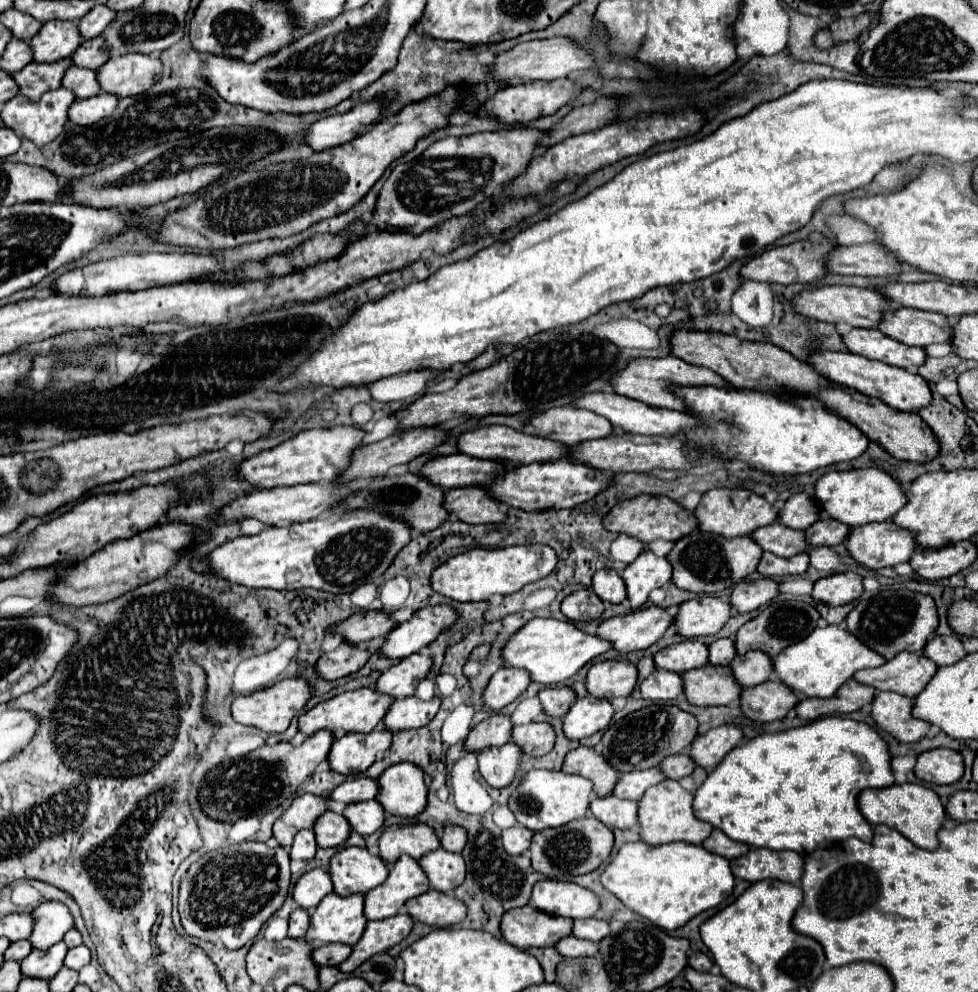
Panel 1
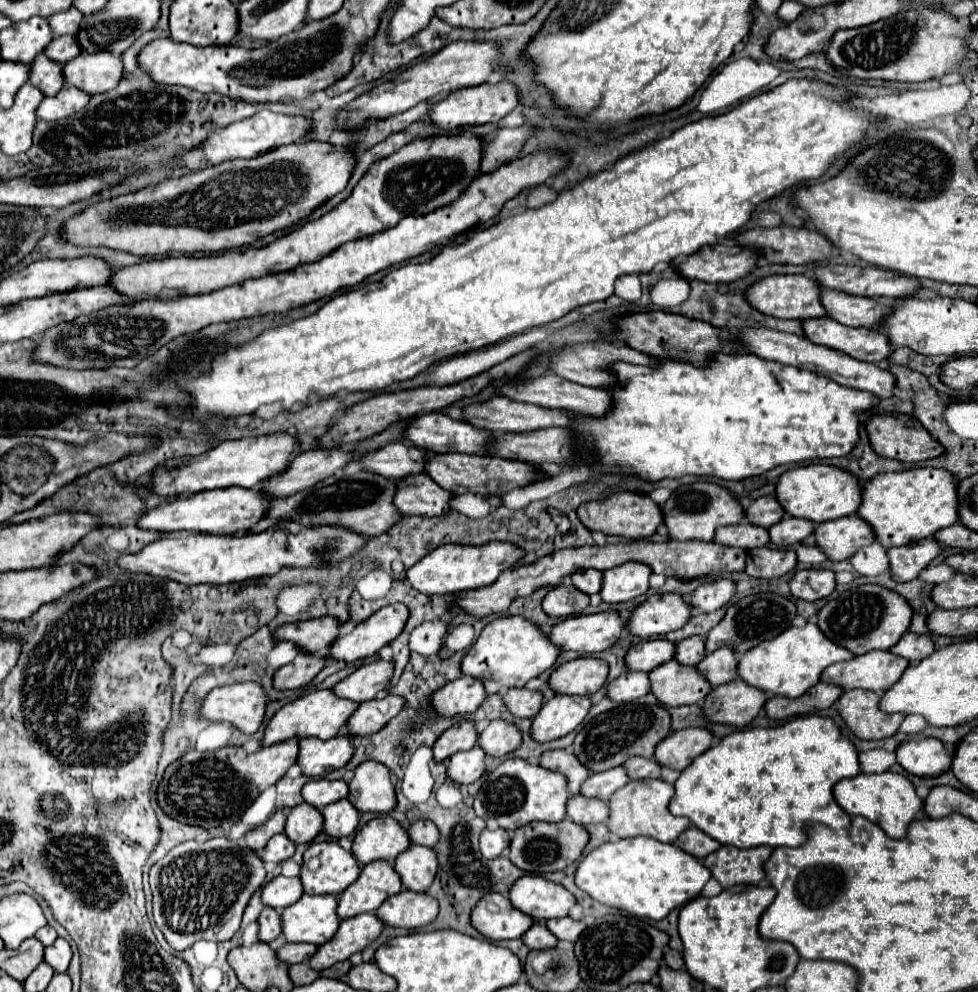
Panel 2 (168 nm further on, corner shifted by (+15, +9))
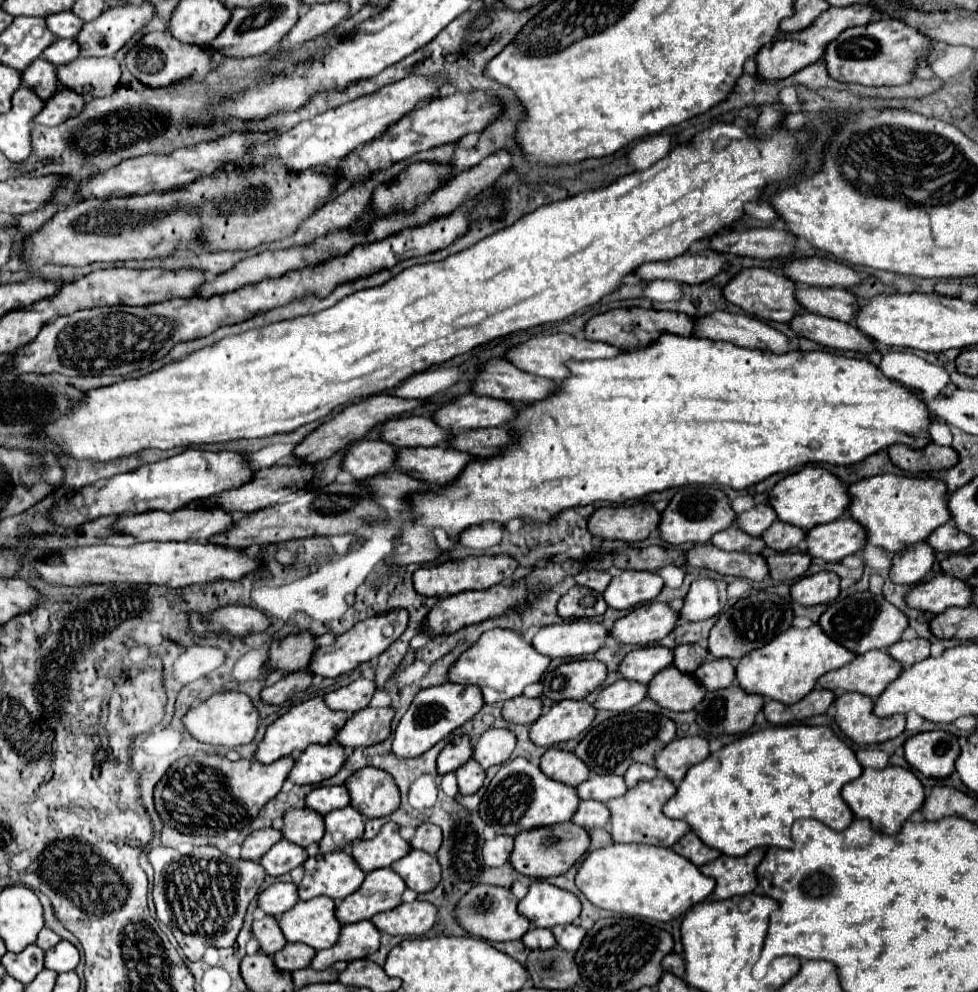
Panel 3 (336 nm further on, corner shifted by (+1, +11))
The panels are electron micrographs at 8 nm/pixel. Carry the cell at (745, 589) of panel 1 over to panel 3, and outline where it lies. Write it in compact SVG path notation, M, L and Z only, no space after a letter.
M709 577L695 579L691 583L689 593L685 595L679 617L687 621L705 621L709 617L715 617L727 601L725 589L727 589L725 581L715 581Z

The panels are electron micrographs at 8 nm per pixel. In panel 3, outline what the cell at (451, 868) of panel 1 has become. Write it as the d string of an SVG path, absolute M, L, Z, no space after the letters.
M409 851L403 859L391 865L391 869L405 881L405 885L417 893L427 893L437 887L441 879L439 861L425 851Z

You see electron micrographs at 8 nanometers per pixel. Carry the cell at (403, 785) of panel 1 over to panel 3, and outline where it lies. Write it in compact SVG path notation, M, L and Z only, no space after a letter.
M365 767L347 779L345 783L351 807L357 809L363 817L387 817L399 807L399 789L391 783L391 775L375 771L375 767Z

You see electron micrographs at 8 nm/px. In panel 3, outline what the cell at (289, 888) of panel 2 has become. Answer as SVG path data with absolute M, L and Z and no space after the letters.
M275 883L275 885L267 887L263 893L259 893L257 907L265 915L279 917L287 909L291 909L297 901L299 901L299 897L295 895L295 883Z

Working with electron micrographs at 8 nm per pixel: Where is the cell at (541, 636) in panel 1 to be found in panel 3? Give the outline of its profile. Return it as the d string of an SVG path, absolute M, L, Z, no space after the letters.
M491 629L479 637L467 651L459 655L459 659L449 667L447 681L459 685L477 685L483 693L483 701L487 705L497 701L507 701L523 693L523 689L531 683L537 683L541 675L547 671L549 661L545 655L533 651L529 643L521 639L521 635L509 629Z

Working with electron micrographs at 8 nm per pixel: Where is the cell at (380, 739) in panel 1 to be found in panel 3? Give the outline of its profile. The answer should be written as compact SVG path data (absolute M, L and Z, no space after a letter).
M335 741L331 745L311 745L299 757L295 757L295 765L287 779L295 785L319 785L339 771L343 759L345 753Z

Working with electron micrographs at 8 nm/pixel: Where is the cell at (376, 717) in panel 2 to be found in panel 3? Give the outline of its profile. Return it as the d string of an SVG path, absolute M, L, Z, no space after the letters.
M365 707L347 719L335 741L345 749L377 745L389 737L393 715L393 707Z

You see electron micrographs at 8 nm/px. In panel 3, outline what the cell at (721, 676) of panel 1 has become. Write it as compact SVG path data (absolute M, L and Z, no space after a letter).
M669 665L647 685L647 695L663 709L691 711L703 699L705 691L691 675L679 675L679 671Z

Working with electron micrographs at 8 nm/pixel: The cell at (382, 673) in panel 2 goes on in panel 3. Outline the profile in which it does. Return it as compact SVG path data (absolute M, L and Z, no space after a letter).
M361 677L361 679L353 681L353 683L349 683L347 687L325 693L323 701L333 711L355 713L355 711L361 711L361 709L365 709L369 705L373 693L375 693L375 683Z

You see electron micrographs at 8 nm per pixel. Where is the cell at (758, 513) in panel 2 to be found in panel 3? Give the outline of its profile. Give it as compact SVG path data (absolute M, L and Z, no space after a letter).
M767 503L755 505L753 509L749 509L745 513L739 513L735 517L737 529L741 529L743 533L747 533L751 537L759 537L775 521L777 521L777 515L775 515L775 511Z

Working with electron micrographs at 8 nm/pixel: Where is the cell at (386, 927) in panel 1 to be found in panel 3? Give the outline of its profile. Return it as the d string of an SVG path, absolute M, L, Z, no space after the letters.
M369 921L343 925L337 943L329 949L317 951L315 959L311 961L311 967L319 971L319 969L327 969L335 961L349 963L355 959L365 959L367 955L379 949L379 939L381 939L381 933Z

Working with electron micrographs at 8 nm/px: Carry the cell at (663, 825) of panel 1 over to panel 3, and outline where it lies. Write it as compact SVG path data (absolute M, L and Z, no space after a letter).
M657 775L651 781L637 783L633 789L629 789L625 795L615 797L607 801L607 809L611 813L611 837L615 843L649 843L657 847L671 847L675 841L679 841L687 831L687 823L673 821L663 815L663 805L675 795L673 783L665 775Z

